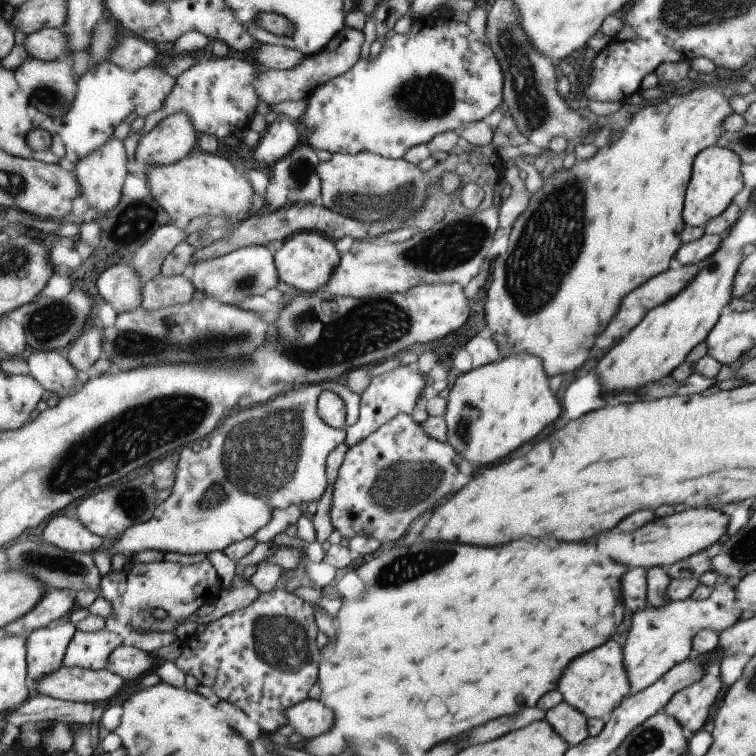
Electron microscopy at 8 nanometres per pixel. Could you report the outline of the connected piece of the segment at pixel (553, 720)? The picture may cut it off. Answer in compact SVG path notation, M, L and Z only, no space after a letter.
M562 701L558 706L547 710L545 720L570 747L580 744L589 736L586 716L580 710L572 708L568 702Z

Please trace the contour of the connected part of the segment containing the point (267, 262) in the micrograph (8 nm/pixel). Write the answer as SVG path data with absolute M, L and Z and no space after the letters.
M265 245L239 248L224 256L208 258L194 264L191 278L195 290L227 305L235 305L250 296L263 295L278 285L279 276L275 267L274 254Z

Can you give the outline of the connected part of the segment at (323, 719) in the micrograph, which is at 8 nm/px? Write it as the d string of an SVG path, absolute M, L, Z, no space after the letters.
M307 698L289 708L281 722L289 724L294 732L308 740L330 730L334 726L332 716L332 711L322 702Z

